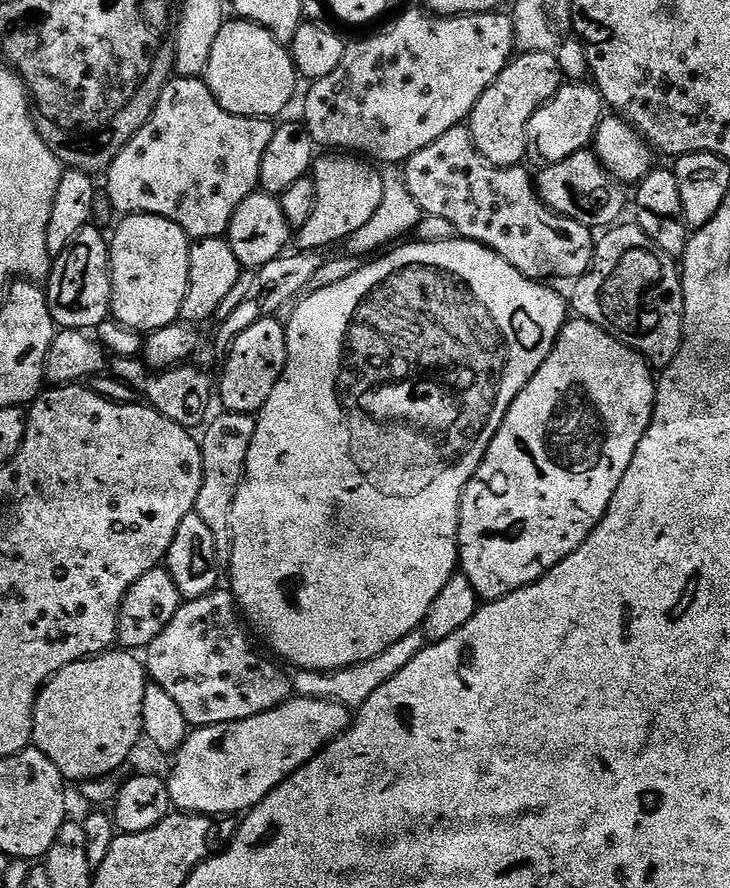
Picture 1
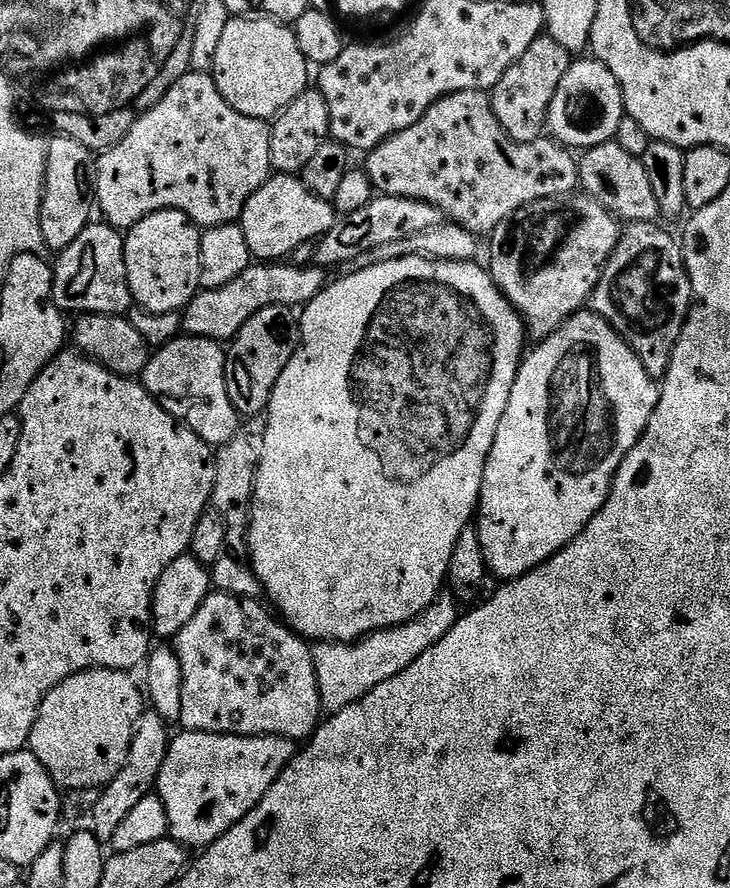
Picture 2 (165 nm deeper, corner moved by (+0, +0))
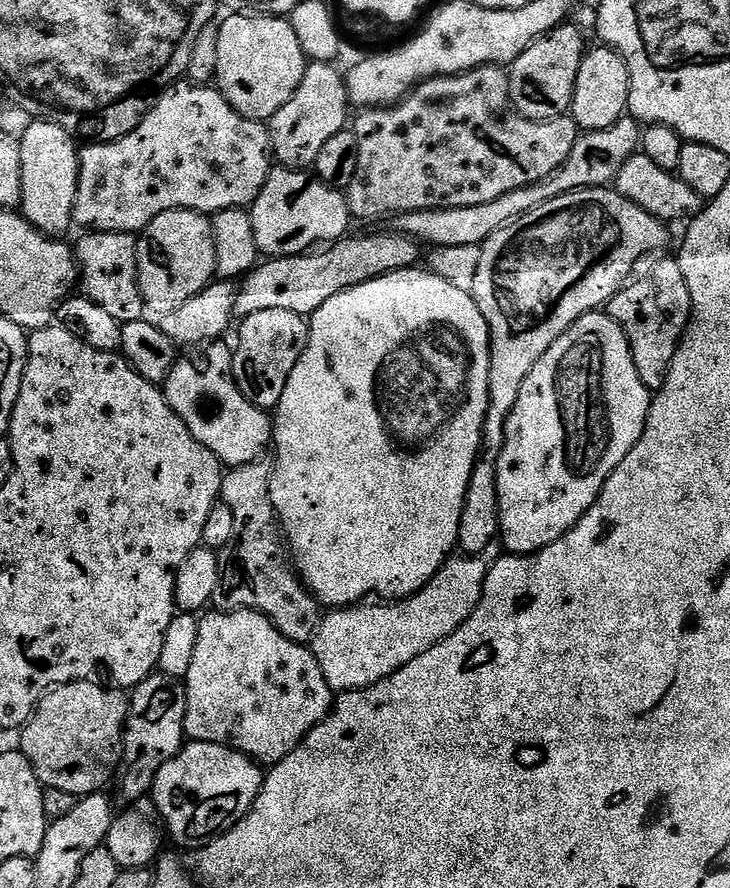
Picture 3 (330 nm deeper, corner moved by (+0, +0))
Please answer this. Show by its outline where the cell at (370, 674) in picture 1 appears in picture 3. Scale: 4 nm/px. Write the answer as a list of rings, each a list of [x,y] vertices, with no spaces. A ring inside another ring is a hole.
[[[496,544],[486,546],[483,556],[453,554],[422,590],[405,600],[361,602],[350,608],[325,611],[310,647],[318,666],[322,666],[322,678],[326,678],[333,693],[374,686],[402,670],[406,662],[414,662],[418,654],[426,654],[426,650],[450,638],[480,605],[489,567],[501,555]]]

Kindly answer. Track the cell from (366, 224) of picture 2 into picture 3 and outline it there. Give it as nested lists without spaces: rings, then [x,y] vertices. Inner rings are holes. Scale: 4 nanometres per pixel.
[[[631,118],[619,120],[606,130],[584,132],[576,139],[574,150],[570,150],[570,158],[566,158],[566,162],[562,162],[562,166],[558,166],[558,170],[554,170],[554,174],[550,174],[542,182],[510,190],[510,194],[502,194],[502,198],[494,198],[494,202],[482,202],[482,206],[407,212],[395,217],[395,231],[402,232],[421,245],[432,248],[481,245],[490,238],[490,234],[522,218],[522,214],[530,214],[534,206],[542,206],[542,202],[550,198],[558,198],[562,194],[570,194],[583,188],[609,187],[622,170],[622,166],[626,166],[628,159],[637,155],[641,144],[641,125]]]

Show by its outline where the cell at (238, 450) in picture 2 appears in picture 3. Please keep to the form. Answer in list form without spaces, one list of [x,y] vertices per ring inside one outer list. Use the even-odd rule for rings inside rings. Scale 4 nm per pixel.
[[[261,458],[243,464],[237,468],[228,468],[224,474],[224,481],[220,487],[220,500],[230,506],[230,514],[234,514],[234,540],[230,545],[232,552],[232,569],[221,571],[220,581],[212,595],[211,607],[221,612],[237,612],[249,608],[261,612],[279,632],[286,638],[296,640],[299,644],[307,645],[316,633],[316,628],[322,619],[322,605],[315,596],[309,592],[300,573],[294,567],[293,557],[286,543],[286,537],[276,519],[274,502],[270,498],[270,482],[272,481],[271,463]]]

